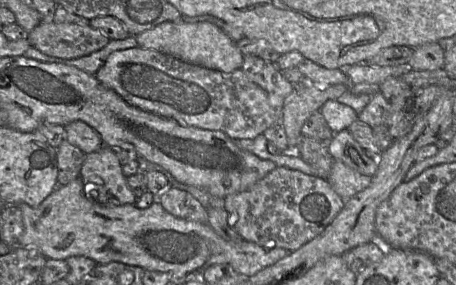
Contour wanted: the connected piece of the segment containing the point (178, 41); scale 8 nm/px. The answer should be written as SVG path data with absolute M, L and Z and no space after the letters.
M163 22L134 36L139 47L154 49L187 63L232 72L242 67L244 55L218 26L209 22Z

